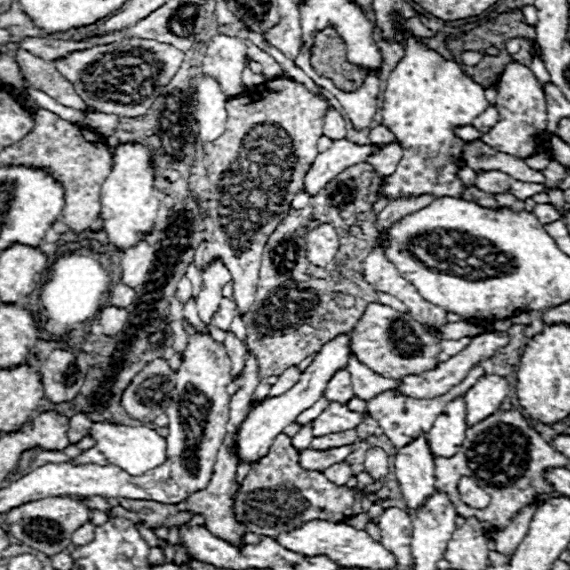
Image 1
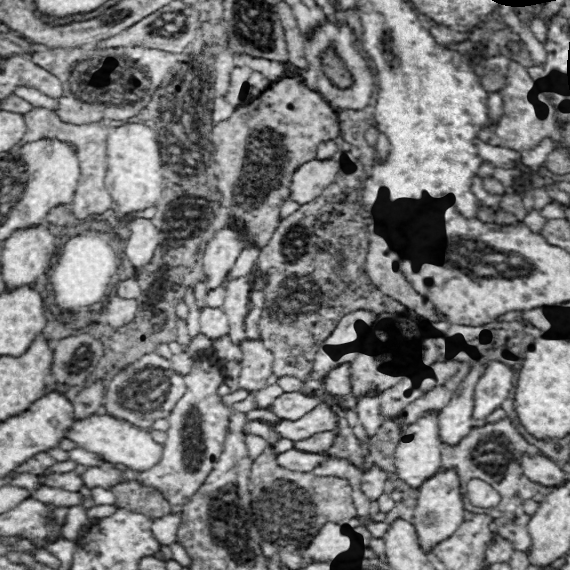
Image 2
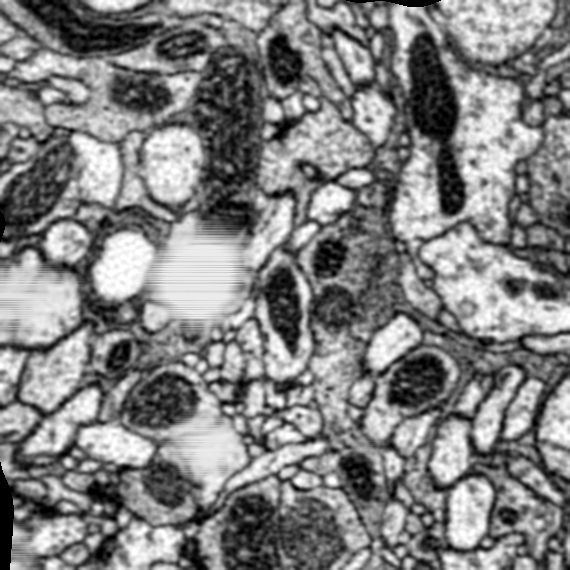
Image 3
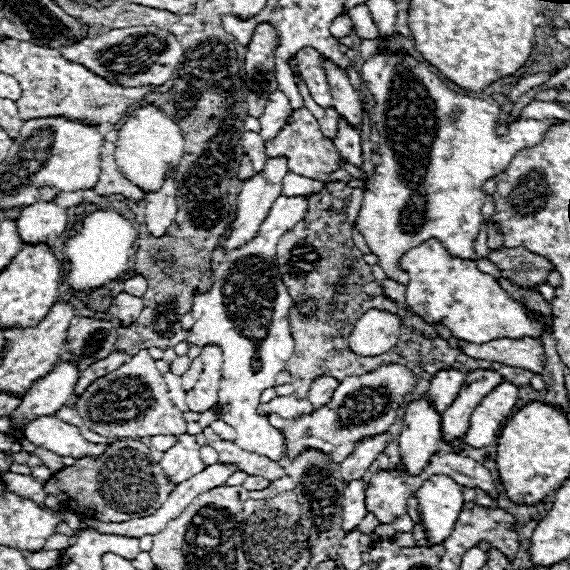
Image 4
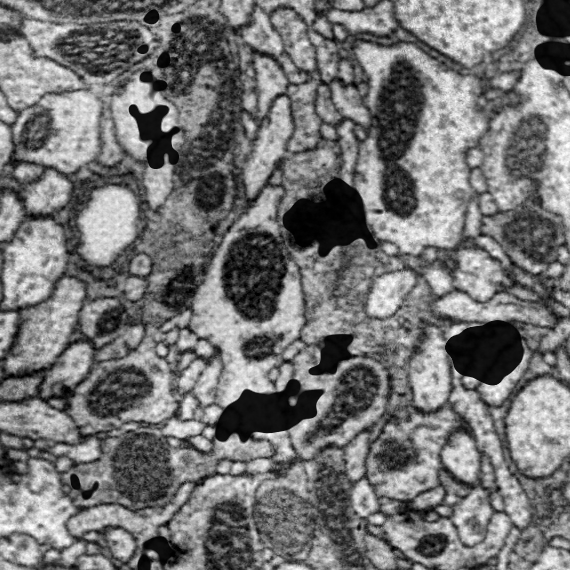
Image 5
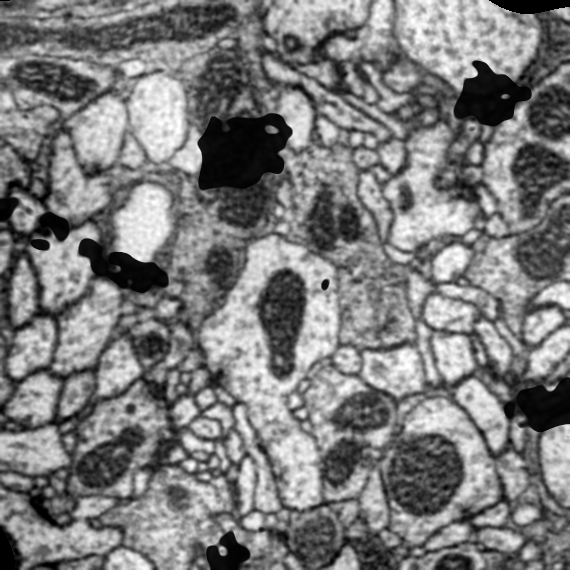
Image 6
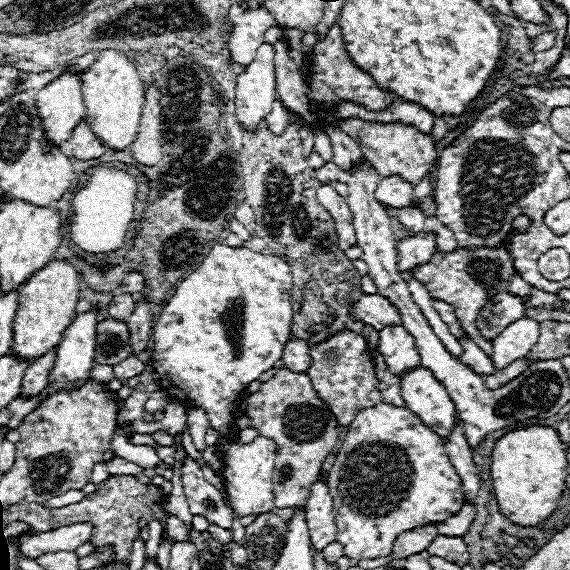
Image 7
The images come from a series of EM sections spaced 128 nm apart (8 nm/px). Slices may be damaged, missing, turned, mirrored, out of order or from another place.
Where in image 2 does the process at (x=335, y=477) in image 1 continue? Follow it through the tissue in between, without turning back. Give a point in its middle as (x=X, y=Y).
(x=340, y=468)

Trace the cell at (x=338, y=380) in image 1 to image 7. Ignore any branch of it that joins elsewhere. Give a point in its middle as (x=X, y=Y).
(x=297, y=354)

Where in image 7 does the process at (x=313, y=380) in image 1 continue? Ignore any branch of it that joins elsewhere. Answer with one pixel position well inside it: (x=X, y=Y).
(x=414, y=250)

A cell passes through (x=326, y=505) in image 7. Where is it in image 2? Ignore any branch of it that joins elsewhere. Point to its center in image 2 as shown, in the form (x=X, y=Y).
(x=392, y=402)

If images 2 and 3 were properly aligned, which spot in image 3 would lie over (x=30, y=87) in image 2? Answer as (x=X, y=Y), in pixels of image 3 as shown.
(x=66, y=97)

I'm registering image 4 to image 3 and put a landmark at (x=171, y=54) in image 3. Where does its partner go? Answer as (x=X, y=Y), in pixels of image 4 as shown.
(x=147, y=54)

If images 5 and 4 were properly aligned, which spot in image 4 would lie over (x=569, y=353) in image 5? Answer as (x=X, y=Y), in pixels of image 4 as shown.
(x=561, y=394)

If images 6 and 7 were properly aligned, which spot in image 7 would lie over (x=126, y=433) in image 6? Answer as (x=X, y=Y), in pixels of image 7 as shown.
(x=78, y=437)

